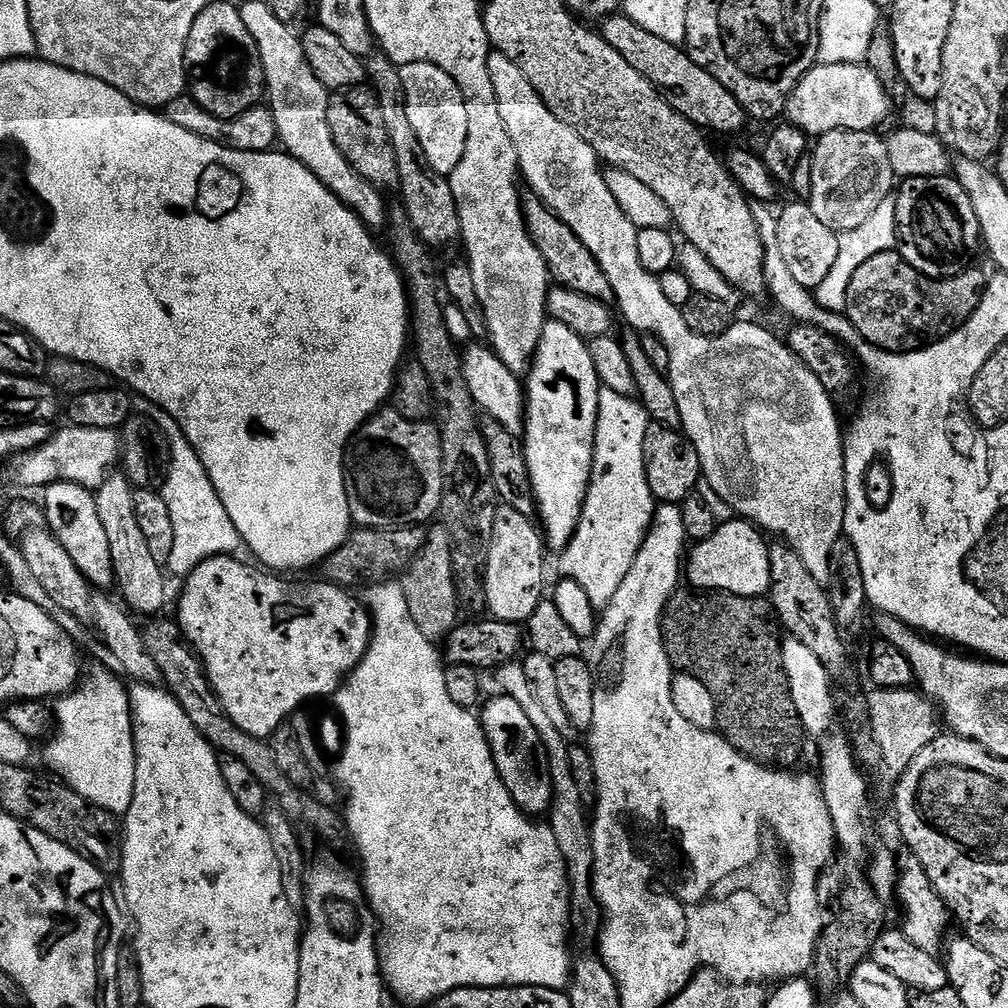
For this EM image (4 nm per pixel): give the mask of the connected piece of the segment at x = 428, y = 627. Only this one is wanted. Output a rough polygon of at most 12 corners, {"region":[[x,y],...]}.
{"region":[[428,532],[402,583],[433,642],[461,623],[450,534]]}

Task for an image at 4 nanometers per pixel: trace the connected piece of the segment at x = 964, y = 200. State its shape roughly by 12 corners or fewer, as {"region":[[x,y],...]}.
{"region":[[951,175],[904,180],[898,251],[935,280],[982,252],[971,196]]}

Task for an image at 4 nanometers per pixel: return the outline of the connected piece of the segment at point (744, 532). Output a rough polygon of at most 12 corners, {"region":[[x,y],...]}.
{"region":[[742,518],[689,551],[695,589],[757,599],[771,589],[769,543]]}

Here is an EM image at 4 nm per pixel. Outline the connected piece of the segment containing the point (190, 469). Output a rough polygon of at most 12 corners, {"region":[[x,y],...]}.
{"region":[[143,398],[168,439],[162,489],[174,521],[167,571],[186,578],[242,541],[182,426]]}

